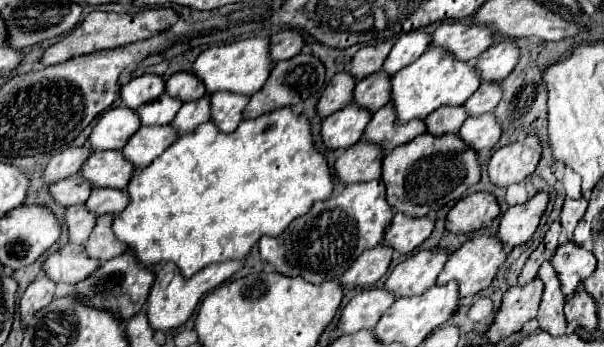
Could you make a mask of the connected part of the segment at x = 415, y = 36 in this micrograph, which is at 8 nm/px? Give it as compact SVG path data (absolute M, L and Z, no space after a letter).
M414 30L414 32L400 36L398 42L392 46L388 58L384 60L382 70L386 74L396 74L400 68L408 66L418 56L422 56L424 50L428 48L428 44L430 44L430 36L422 30Z

